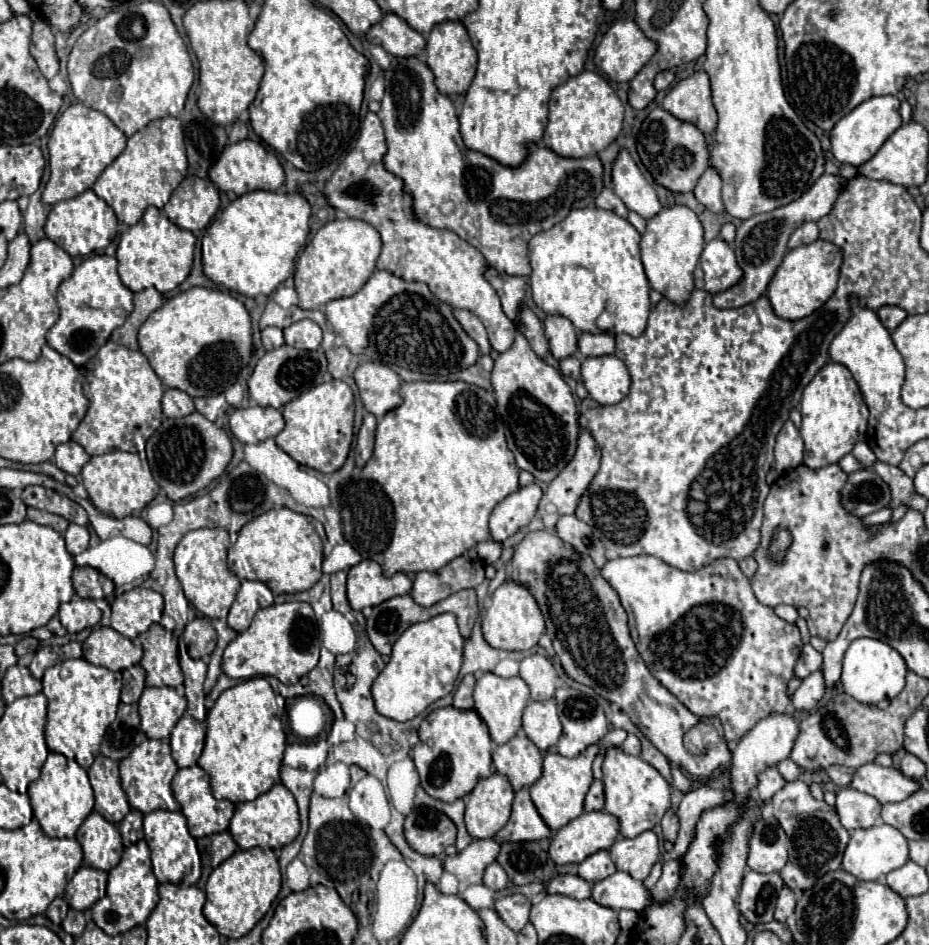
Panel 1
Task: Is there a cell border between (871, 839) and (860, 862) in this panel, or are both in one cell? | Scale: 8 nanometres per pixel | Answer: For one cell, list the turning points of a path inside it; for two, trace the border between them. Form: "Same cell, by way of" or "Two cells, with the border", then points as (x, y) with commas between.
Same cell, by way of (862, 851)

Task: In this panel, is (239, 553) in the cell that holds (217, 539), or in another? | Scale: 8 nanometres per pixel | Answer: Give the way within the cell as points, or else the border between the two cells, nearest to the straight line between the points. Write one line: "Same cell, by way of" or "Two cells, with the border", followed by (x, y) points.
Two cells, with the border (232, 542), (232, 545), (231, 547), (229, 547), (227, 553), (227, 565), (228, 568), (234, 574), (236, 574), (236, 576), (241, 581)

